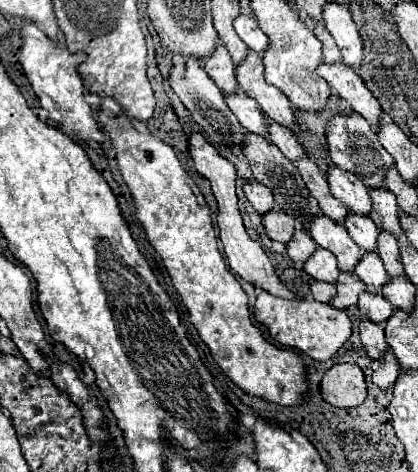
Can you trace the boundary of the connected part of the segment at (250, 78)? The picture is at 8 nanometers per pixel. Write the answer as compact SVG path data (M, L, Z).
M248 52L244 62L236 68L236 80L240 90L244 90L250 98L258 102L258 106L278 124L284 128L296 130L296 110L292 108L292 102L288 96L278 90L276 86L268 84L264 78L264 64L262 56L258 52Z

